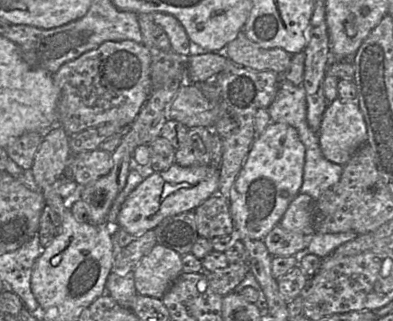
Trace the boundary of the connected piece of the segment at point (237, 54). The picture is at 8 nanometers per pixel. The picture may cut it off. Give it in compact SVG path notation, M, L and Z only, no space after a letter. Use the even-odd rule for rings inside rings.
M244 31L224 48L226 56L238 66L258 71L274 71L282 75L292 55L282 48L264 49L248 39Z

